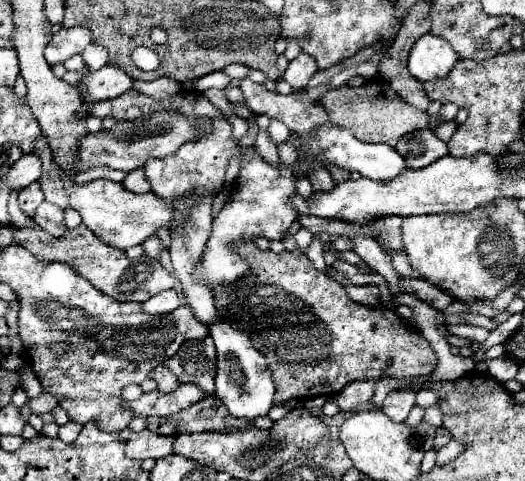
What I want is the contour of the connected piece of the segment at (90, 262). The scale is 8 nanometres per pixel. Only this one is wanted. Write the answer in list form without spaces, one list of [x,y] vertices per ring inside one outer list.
[[[80,225],[76,229],[68,229],[62,237],[50,237],[50,233],[44,233],[40,227],[24,227],[16,229],[16,241],[20,247],[24,247],[28,253],[38,257],[40,261],[60,261],[68,263],[80,277],[88,279],[98,291],[110,295],[116,301],[132,301],[142,303],[148,297],[172,289],[176,285],[176,279],[158,263],[152,259],[128,259],[124,251],[112,249],[104,245],[86,225]]]

